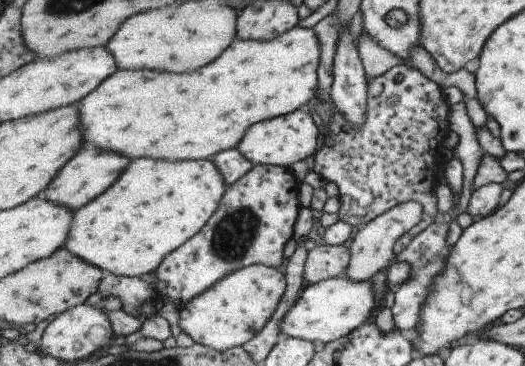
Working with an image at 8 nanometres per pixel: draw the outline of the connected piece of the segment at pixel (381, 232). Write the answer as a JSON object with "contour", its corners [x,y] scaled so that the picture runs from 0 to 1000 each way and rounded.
{"contour":[[[781,549],[771,560],[752,563],[735,585],[728,585],[726,593],[712,596],[712,604],[686,620],[665,672],[672,702],[659,754],[678,765],[678,770],[690,770],[709,765],[728,738],[739,740],[756,710],[758,694],[752,669],[773,634],[785,628],[804,601],[804,585],[808,585],[808,563],[792,549]]]}

